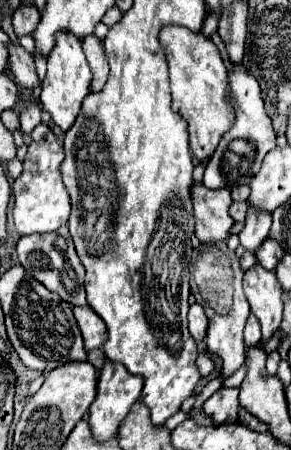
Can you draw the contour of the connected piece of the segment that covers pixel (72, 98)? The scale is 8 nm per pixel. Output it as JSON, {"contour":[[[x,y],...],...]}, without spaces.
{"contour":[[[68,32],[56,36],[56,50],[52,50],[48,56],[48,72],[46,72],[46,78],[42,80],[40,102],[42,102],[42,108],[52,116],[54,124],[62,132],[68,132],[68,128],[74,124],[80,112],[82,100],[90,94],[90,88],[92,88],[92,72],[82,52],[80,40],[76,40],[76,36]]]}

